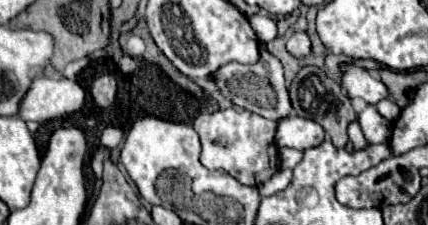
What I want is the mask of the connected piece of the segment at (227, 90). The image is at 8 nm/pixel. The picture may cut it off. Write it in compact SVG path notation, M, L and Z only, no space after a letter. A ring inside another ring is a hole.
M261 51L261 57L255 65L239 65L239 63L229 63L217 71L217 85L221 93L233 101L233 105L253 111L265 119L285 119L293 113L289 93L285 89L285 79L283 79L283 67L281 63L269 53Z

